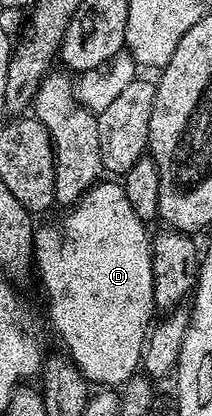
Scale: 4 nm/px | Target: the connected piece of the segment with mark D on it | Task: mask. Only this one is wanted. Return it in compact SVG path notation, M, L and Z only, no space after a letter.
M101 180L92 189L84 193L84 197L75 206L65 209L64 214L57 222L52 222L49 226L44 226L35 231L34 234L34 270L40 273L40 282L44 285L44 294L48 297L48 318L52 321L52 326L56 329L58 337L64 341L67 357L71 358L80 371L84 373L89 383L100 388L120 388L125 382L131 380L132 375L141 369L144 356L146 339L150 334L150 327L153 325L154 317L157 313L156 301L154 300L154 276L152 275L152 243L150 241L149 227L130 208L130 200L126 200L126 192L123 185L116 180Z

